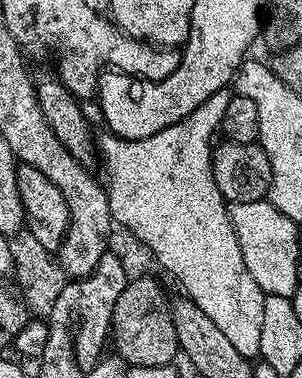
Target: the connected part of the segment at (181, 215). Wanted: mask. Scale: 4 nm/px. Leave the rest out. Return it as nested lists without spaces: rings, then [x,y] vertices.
[[[228,88],[215,91],[215,95],[211,95],[211,99],[207,99],[203,103],[199,103],[199,107],[195,107],[195,111],[191,111],[191,115],[179,119],[179,123],[171,123],[171,127],[163,127],[163,131],[155,131],[155,135],[151,135],[147,139],[122,141],[120,137],[115,137],[108,131],[102,132],[102,137],[101,134],[99,137],[99,157],[100,160],[101,157],[105,160],[106,178],[104,177],[104,180],[107,182],[109,210],[114,222],[118,226],[121,224],[123,228],[130,229],[157,256],[158,263],[185,288],[182,289],[184,296],[190,297],[199,307],[199,311],[203,311],[203,315],[207,315],[207,319],[215,322],[215,327],[219,327],[219,331],[223,331],[224,337],[234,345],[235,351],[239,351],[239,355],[250,359],[257,359],[261,356],[259,339],[263,332],[263,303],[267,295],[261,290],[259,283],[255,283],[255,279],[251,279],[251,271],[247,271],[247,267],[243,263],[243,251],[239,251],[239,239],[235,235],[235,227],[229,218],[229,205],[226,202],[225,196],[219,191],[219,187],[215,183],[215,175],[213,174],[213,133],[215,137],[223,119],[223,111],[227,111],[227,103],[231,103],[233,96],[234,94]]]

